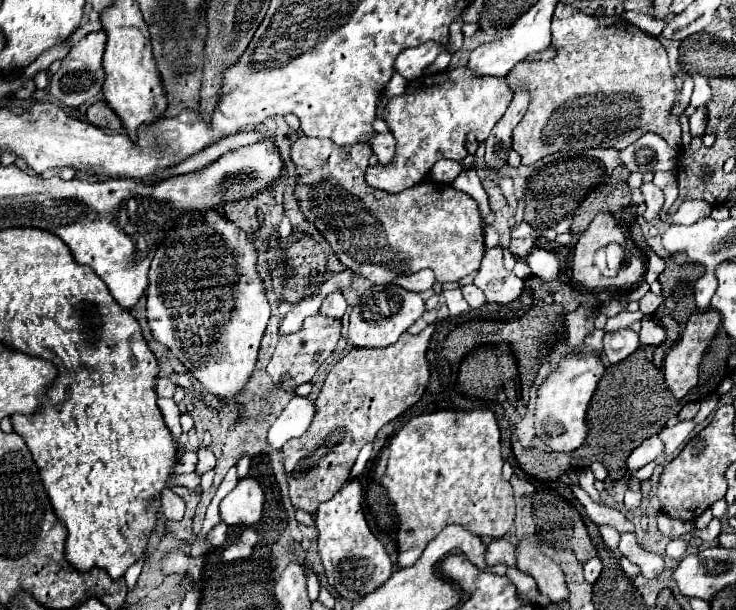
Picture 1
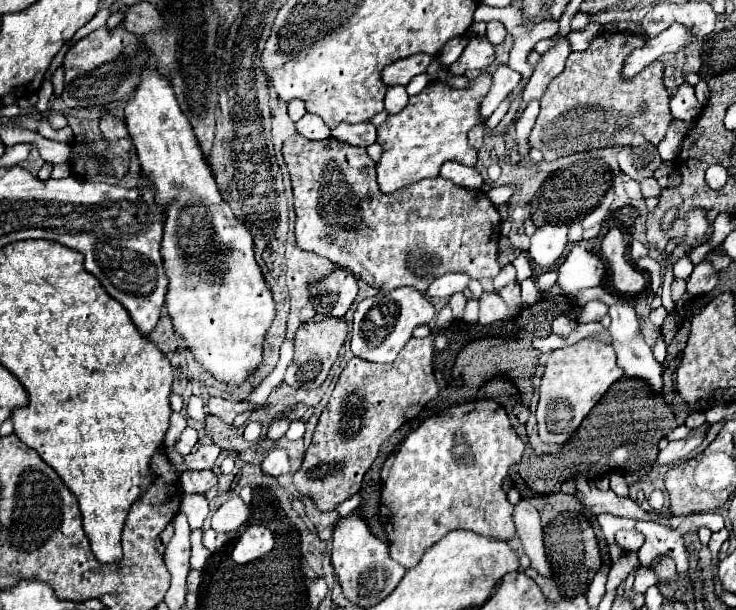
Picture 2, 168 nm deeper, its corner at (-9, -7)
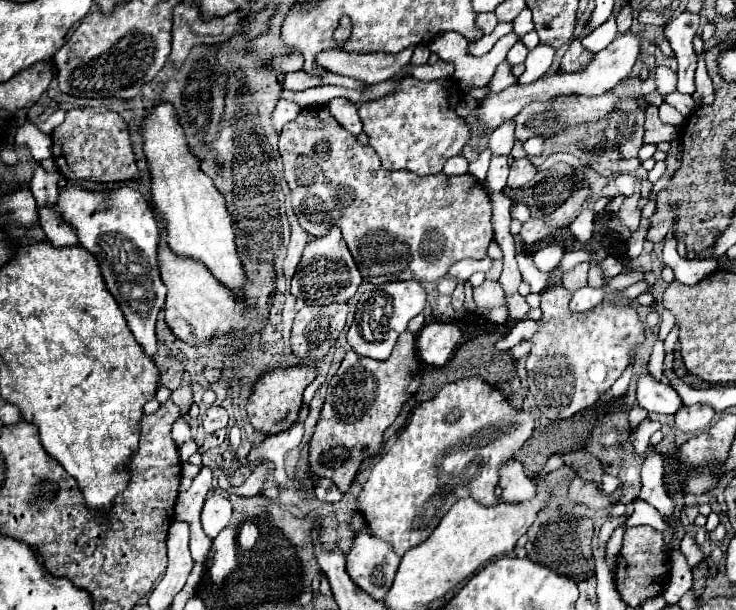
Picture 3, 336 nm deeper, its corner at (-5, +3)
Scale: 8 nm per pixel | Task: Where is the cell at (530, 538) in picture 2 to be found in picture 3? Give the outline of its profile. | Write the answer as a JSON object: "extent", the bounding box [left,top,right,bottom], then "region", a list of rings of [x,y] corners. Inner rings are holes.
{"extent":[499,458,535,502],"region":[[[515,458],[505,460],[499,472],[499,486],[503,490],[501,498],[505,502],[527,502],[535,494],[535,484],[525,476],[523,464]]]}

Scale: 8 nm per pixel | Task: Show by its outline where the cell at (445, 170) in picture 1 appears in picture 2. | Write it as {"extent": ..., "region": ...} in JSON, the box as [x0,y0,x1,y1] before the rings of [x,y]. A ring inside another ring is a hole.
{"extent":[441,162,483,188],"region":[[[447,162],[441,168],[441,176],[445,176],[447,180],[451,180],[453,184],[463,186],[463,188],[481,188],[483,186],[483,178],[477,172],[477,168],[461,166],[457,162]]]}

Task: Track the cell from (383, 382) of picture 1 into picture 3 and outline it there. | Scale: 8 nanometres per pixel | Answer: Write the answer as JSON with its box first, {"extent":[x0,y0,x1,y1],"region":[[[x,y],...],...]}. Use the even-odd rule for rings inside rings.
{"extent":[309,332,421,494],"region":[[[403,332],[391,352],[391,356],[383,362],[363,358],[355,354],[353,350],[345,354],[341,368],[335,372],[335,376],[329,382],[327,388],[327,398],[319,416],[319,422],[315,426],[315,434],[309,442],[309,468],[313,474],[321,478],[329,478],[337,484],[337,488],[345,494],[361,466],[361,462],[369,456],[373,456],[381,444],[383,444],[383,432],[395,422],[401,406],[411,398],[421,384],[421,370],[419,370],[419,360],[415,352],[415,334]]]}

